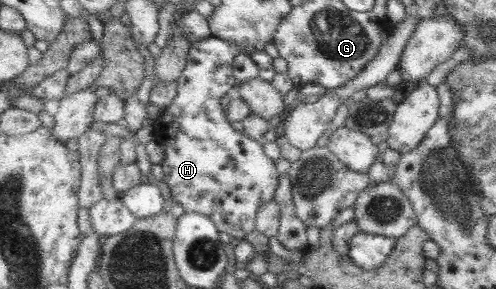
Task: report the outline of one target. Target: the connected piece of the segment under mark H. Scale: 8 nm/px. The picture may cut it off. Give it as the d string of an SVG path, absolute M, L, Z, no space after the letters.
M208 37L203 41L193 43L192 48L189 52L189 57L185 66L185 70L182 76L177 80L179 90L175 101L171 105L164 107L162 114L152 124L155 131L155 139L157 144L163 148L165 158L160 162L163 168L163 182L166 183L170 188L173 196L182 203L186 213L200 213L208 215L219 227L220 232L226 232L232 237L242 239L256 231L256 217L260 208L263 204L272 202L276 196L279 188L279 177L281 176L280 171L277 169L276 163L265 153L263 142L259 142L250 138L247 134L234 130L232 124L230 124L229 116L227 112L222 110L222 98L226 95L230 95L235 90L236 78L232 76L234 72L234 64L236 62L236 56L240 56L243 53L243 48L240 45L235 45L235 42L227 41L223 38Z

